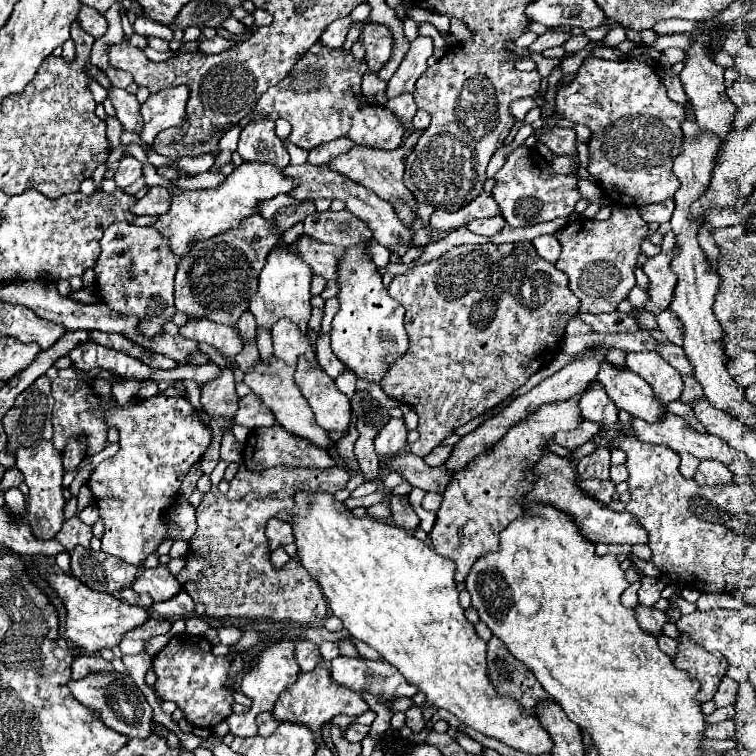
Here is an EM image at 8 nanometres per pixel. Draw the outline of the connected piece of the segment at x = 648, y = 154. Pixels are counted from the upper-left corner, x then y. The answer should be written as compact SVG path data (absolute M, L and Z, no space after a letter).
M589 55L571 83L555 87L555 113L591 129L591 139L587 143L587 173L595 179L611 203L643 207L671 199L677 193L679 179L675 173L671 173L671 161L679 155L679 145L683 145L681 123L687 119L687 115L681 103L669 99L667 87L661 83L657 67L639 59L609 61Z

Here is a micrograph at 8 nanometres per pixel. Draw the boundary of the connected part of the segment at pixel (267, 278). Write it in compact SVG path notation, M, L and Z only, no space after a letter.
M275 247L269 253L267 263L259 275L259 291L251 299L251 305L249 305L249 311L253 313L257 325L263 329L271 329L275 321L285 317L285 319L295 321L299 325L299 329L303 329L307 333L307 321L311 315L311 305L309 305L311 277L313 277L311 269L297 255L291 255L283 247L279 247L279 249Z

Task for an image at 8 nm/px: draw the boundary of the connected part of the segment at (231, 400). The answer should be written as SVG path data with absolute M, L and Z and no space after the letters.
M221 367L219 375L211 381L205 381L201 387L201 405L211 417L227 415L235 417L237 413L237 393L235 393L235 381L233 371L229 367Z

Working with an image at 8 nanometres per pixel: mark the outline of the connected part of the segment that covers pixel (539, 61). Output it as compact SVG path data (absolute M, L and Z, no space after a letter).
M532 52L528 57L535 61L537 69L540 70L542 79L547 78L554 67L561 63L561 60L559 59L547 59L537 52Z

